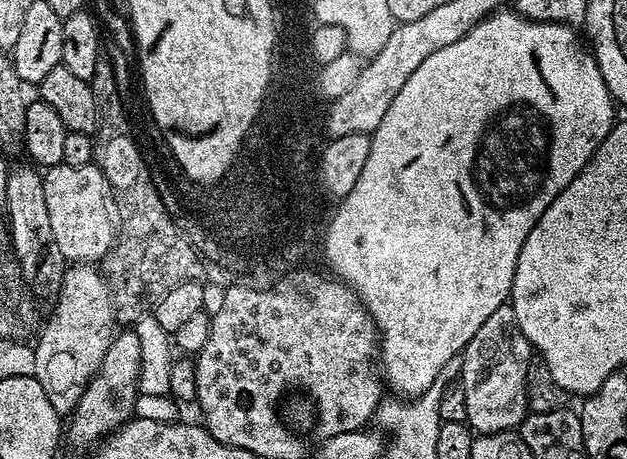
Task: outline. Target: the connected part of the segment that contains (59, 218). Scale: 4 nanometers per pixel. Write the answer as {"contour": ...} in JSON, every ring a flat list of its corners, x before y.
{"contour":[[60,164,50,167,43,174,43,187,45,188,45,204,49,208,49,221,53,223,53,236,57,236,57,244,61,247,63,257,71,264,98,263,104,258,103,250,106,249,107,229,113,222,113,214,109,209,109,187,98,165,73,168]]}

